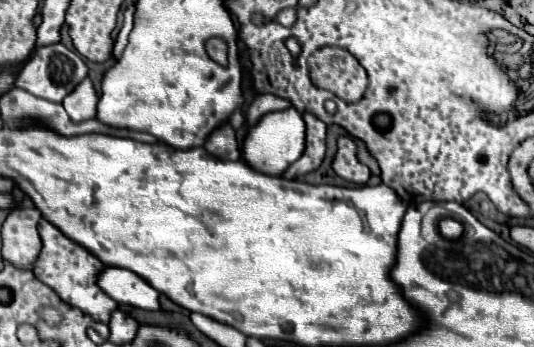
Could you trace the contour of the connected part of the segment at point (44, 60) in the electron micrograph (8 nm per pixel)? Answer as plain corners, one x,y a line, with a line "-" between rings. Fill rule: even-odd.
56,43
56,45
34,49
34,55
28,59
28,63
18,73
16,87
22,87
36,97
42,97
54,103
62,103
62,99
70,91
74,91
74,87
86,77
88,77
88,67
82,61
82,57
76,51
62,47
62,43

